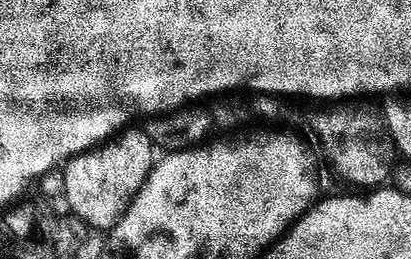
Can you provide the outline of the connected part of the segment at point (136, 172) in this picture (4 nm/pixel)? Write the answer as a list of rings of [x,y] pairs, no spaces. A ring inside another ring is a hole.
[[[135,125],[128,126],[120,130],[117,137],[92,147],[90,151],[82,151],[63,164],[65,189],[62,198],[67,199],[68,209],[76,215],[74,218],[80,224],[88,223],[100,233],[106,232],[125,213],[156,159],[156,148],[146,130],[139,128],[138,131]]]

